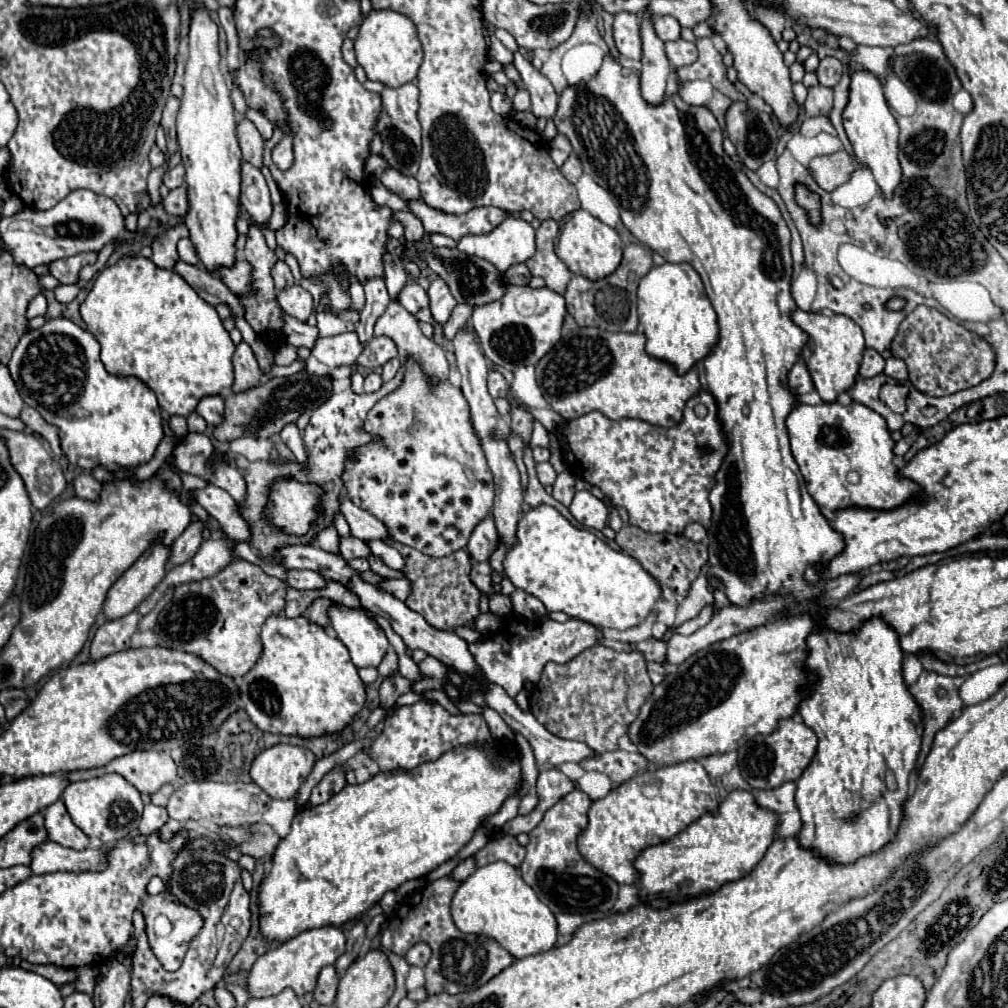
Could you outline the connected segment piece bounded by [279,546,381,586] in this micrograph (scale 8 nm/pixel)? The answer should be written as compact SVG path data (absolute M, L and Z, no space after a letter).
M287 546L281 552L279 564L283 564L287 570L291 568L309 568L315 572L325 574L331 582L347 584L353 574L359 574L365 582L377 586L381 582L381 576L373 570L357 572L349 566L349 562L341 554L331 554L315 546Z

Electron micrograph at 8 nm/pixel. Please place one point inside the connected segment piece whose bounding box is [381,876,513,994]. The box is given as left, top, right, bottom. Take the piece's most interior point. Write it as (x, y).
(460, 962)

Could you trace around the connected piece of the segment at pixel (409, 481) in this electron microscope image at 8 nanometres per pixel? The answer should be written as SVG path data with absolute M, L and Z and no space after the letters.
M411 364L403 388L379 400L367 414L365 430L379 434L381 442L369 442L357 450L357 462L347 462L343 480L351 502L383 520L391 532L395 532L395 540L419 552L441 558L465 548L475 526L493 514L495 484L487 468L487 458L473 432L471 414L461 388L447 382L439 392L427 396L427 380L423 380L423 372Z

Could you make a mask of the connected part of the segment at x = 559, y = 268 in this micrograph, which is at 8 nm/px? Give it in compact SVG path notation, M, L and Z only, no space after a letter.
M543 220L537 230L537 252L533 258L529 258L525 264L531 270L533 276L541 276L553 292L563 294L569 280L571 270L557 258L553 250L553 242L557 238L557 222L555 220Z

